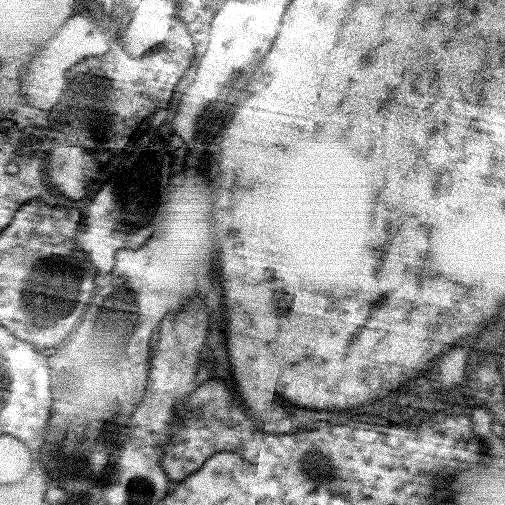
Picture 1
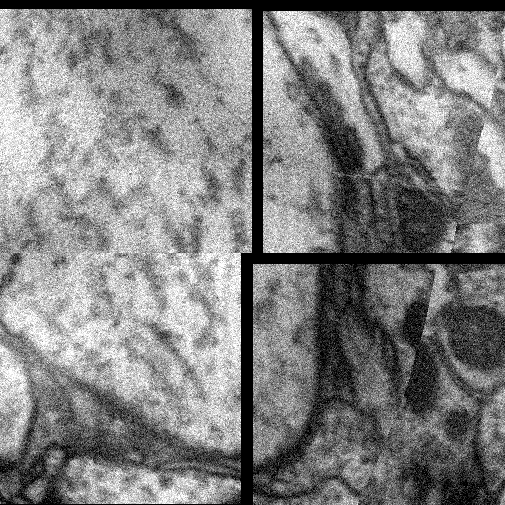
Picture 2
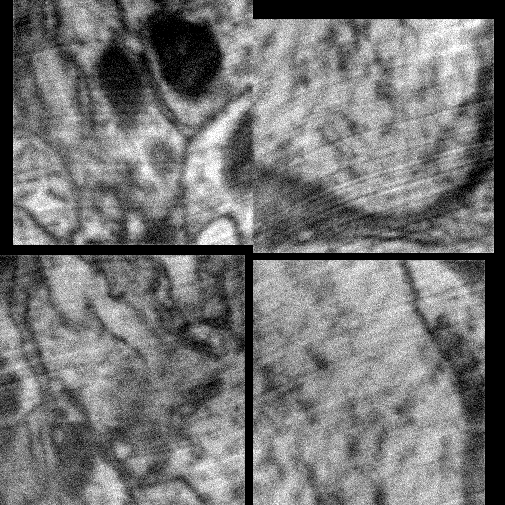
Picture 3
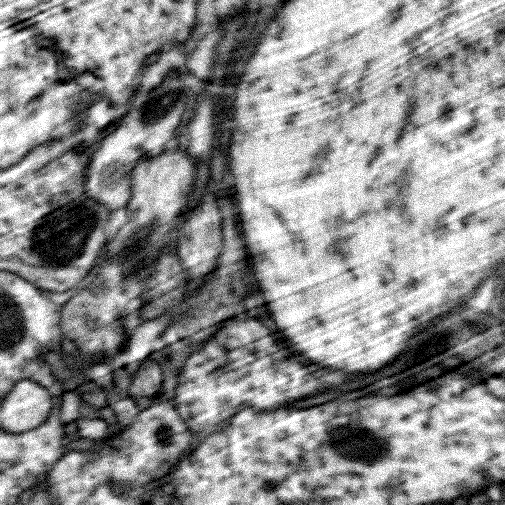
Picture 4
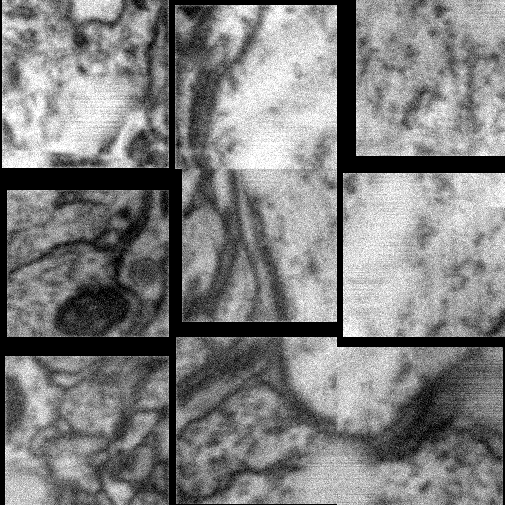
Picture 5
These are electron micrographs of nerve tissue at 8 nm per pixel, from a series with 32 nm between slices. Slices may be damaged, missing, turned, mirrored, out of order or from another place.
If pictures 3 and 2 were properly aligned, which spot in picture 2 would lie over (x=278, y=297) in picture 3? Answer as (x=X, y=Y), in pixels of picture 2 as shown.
(x=126, y=18)

